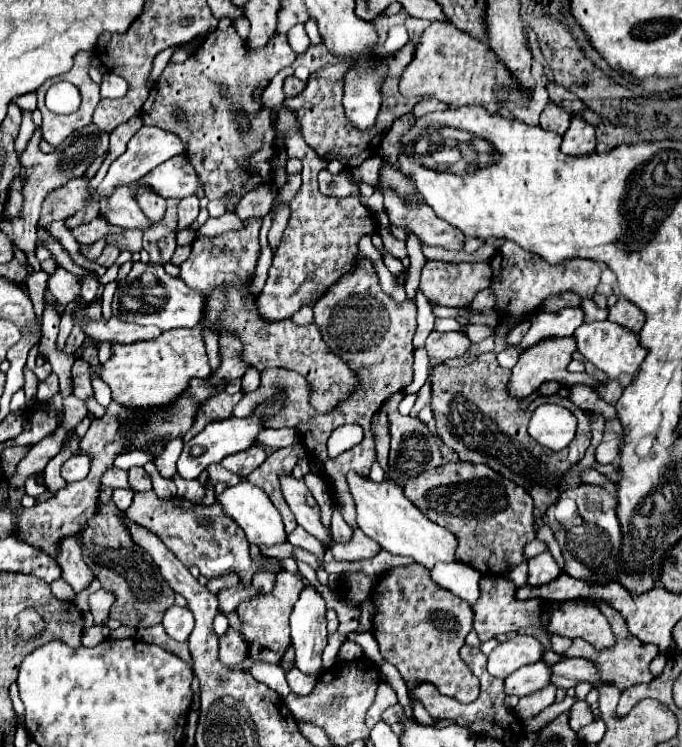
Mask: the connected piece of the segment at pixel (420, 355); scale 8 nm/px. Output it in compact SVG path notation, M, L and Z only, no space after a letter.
M417 344L417 352L415 352L415 366L413 366L413 382L405 388L405 394L411 394L411 392L417 392L425 380L427 380L427 374L429 374L431 366L429 366L429 358L423 350L423 344Z

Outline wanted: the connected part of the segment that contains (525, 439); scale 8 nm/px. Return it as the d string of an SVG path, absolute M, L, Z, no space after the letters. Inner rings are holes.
M495 352L481 354L473 364L463 368L449 368L447 364L435 366L431 410L437 420L437 434L449 448L453 448L459 454L461 460L473 464L487 464L495 472L503 474L505 478L519 482L519 486L523 486L525 490L529 490L531 486L545 486L545 482L557 482L557 484L549 484L549 488L563 490L561 478L573 466L579 464L579 460L585 456L585 450L589 448L591 442L589 418L579 406L575 406L571 400L565 400L561 396L539 396L535 402L529 404L527 410L521 410L521 400L511 398L507 394L509 372L511 370L501 368L497 364ZM543 402L563 404L579 418L577 438L561 452L543 448L527 432L531 412L535 410L535 406L541 406Z

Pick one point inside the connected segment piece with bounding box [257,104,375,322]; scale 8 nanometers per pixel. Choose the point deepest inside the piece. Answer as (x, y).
(320, 242)

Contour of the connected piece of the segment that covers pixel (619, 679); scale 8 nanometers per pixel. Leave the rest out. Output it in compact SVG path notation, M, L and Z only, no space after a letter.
M607 606L607 610L601 610L609 624L611 624L611 630L617 638L617 644L611 646L611 650L595 650L595 646L591 646L589 642L583 642L583 640L573 640L573 646L565 652L565 656L581 656L581 658L587 658L591 662L595 662L599 668L601 668L601 678L605 684L613 684L617 686L619 690L627 690L631 686L637 686L637 684L647 684L653 680L653 674L649 670L649 664L651 660L659 654L659 648L655 644L645 644L641 642L639 638L635 638L629 630L627 630L627 624L625 624L625 618L613 610L611 606Z

